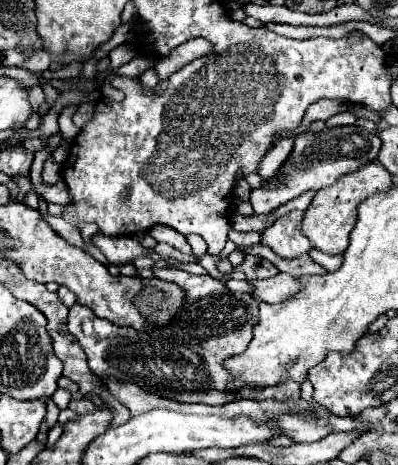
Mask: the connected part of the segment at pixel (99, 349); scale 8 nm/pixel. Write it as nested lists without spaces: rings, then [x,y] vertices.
[[[153,268],[153,274],[163,276],[163,278],[171,278],[187,294],[187,304],[183,306],[181,314],[167,328],[153,330],[153,332],[137,332],[133,328],[119,328],[119,326],[111,324],[109,320],[97,318],[83,304],[75,304],[69,308],[67,330],[79,340],[81,348],[87,354],[89,368],[97,376],[115,376],[121,380],[131,380],[131,382],[139,384],[143,390],[149,390],[151,394],[161,394],[161,398],[169,398],[169,400],[177,400],[177,402],[227,404],[233,400],[271,400],[271,398],[277,402],[301,400],[301,386],[297,382],[291,382],[291,378],[277,384],[277,386],[265,386],[261,390],[253,390],[251,386],[245,386],[237,392],[225,390],[225,386],[229,384],[229,378],[233,378],[233,376],[229,372],[225,372],[223,360],[233,356],[233,354],[239,354],[247,348],[247,344],[251,342],[253,326],[257,324],[257,318],[259,318],[259,302],[251,294],[235,294],[225,284],[211,278],[209,274],[195,276],[195,274],[177,270],[177,268]]]

